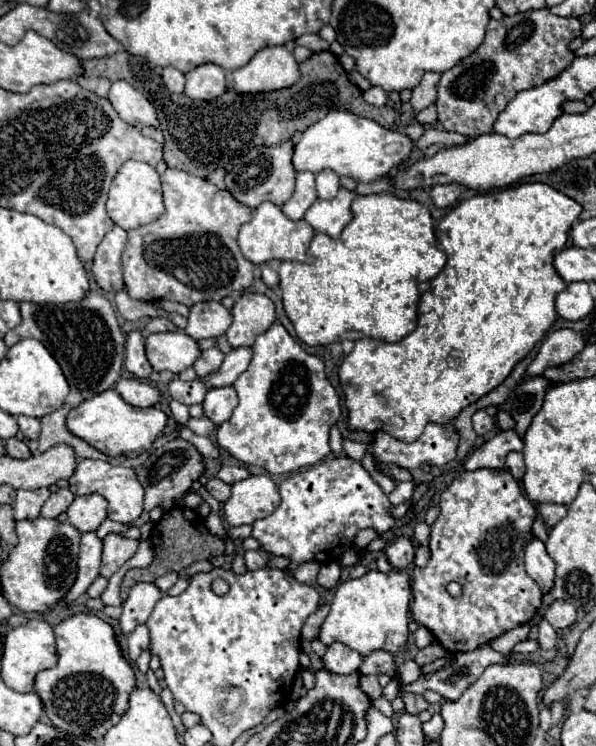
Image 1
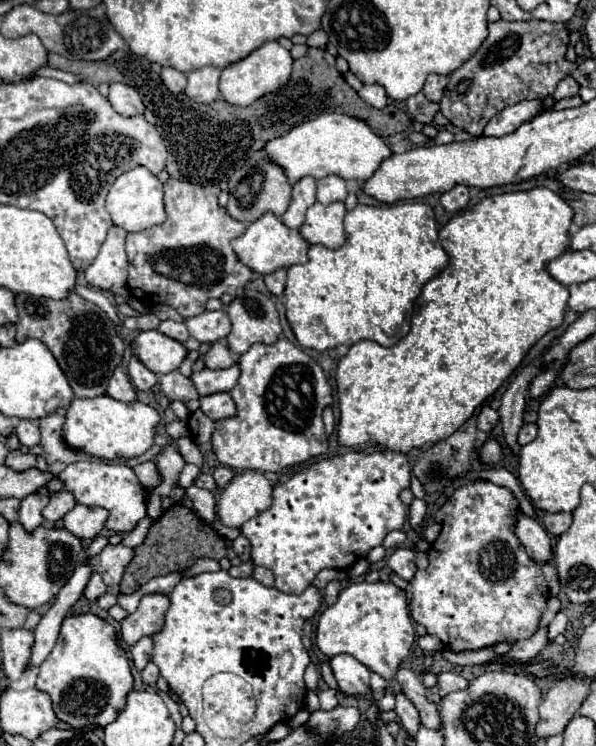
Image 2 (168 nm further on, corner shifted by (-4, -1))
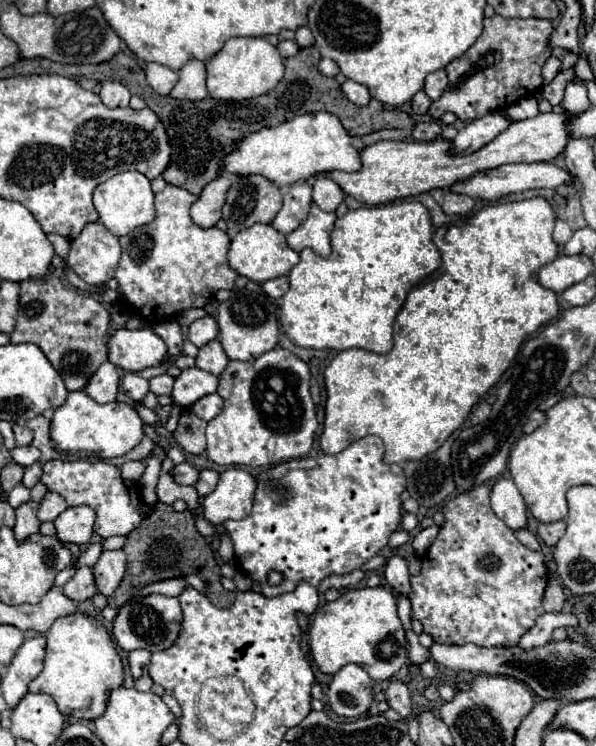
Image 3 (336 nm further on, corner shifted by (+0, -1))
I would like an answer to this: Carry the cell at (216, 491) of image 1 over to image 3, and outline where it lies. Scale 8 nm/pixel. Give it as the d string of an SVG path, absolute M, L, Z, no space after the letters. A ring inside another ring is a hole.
M182 462L182 464L176 464L176 466L170 470L170 474L172 474L172 478L174 478L176 484L190 484L190 486L194 486L200 472L198 472L194 466Z

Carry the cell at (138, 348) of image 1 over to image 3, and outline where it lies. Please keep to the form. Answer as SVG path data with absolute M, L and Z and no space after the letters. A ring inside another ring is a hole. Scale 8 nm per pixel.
M128 372L124 378L122 378L122 390L134 400L134 402L140 402L144 400L144 396L148 394L148 380L146 378L140 378L132 372Z

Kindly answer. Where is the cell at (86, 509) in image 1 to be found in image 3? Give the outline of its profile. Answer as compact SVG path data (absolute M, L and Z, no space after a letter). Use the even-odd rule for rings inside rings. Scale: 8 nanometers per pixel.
M74 506L66 508L56 520L56 536L60 542L72 542L72 544L86 544L92 538L92 526L94 526L96 514L88 506Z

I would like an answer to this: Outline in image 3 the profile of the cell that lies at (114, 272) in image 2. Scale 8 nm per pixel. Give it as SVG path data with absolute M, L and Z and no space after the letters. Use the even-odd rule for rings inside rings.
M102 222L86 224L82 234L72 240L66 260L86 284L106 284L118 268L118 238Z

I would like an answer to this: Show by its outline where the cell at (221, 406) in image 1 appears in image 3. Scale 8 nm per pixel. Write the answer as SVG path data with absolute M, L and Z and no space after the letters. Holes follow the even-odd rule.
M208 394L208 396L204 396L204 398L200 398L194 406L192 406L192 410L196 412L196 416L200 416L202 420L212 420L214 416L218 416L220 412L222 412L222 398L218 396L218 394Z

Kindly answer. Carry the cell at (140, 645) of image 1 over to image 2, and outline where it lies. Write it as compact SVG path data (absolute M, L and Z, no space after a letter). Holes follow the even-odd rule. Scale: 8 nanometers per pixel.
M148 636L140 638L140 640L130 648L130 652L132 652L132 662L134 662L134 666L136 666L138 670L144 670L144 666L150 662L150 656L152 656L152 638L148 638Z

